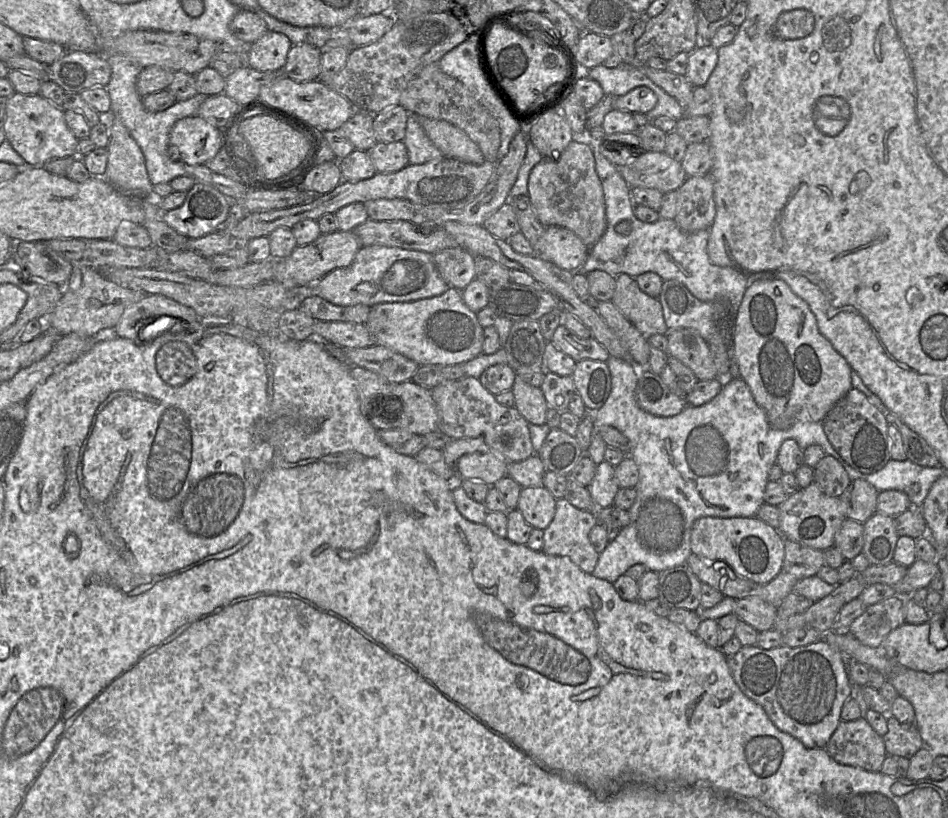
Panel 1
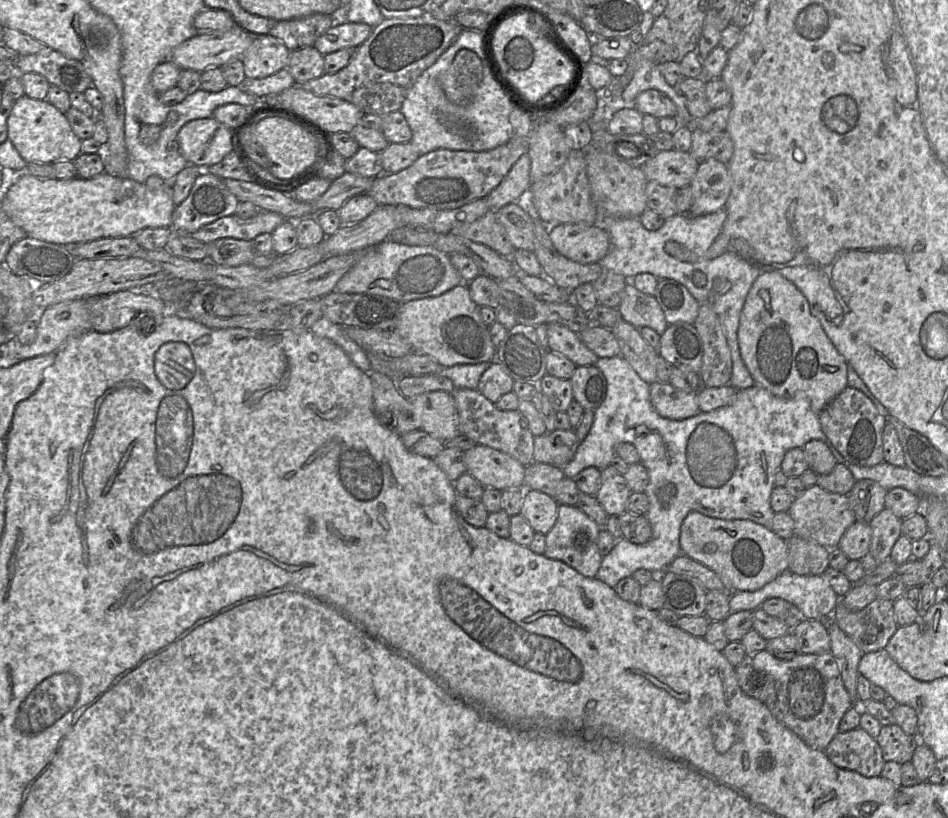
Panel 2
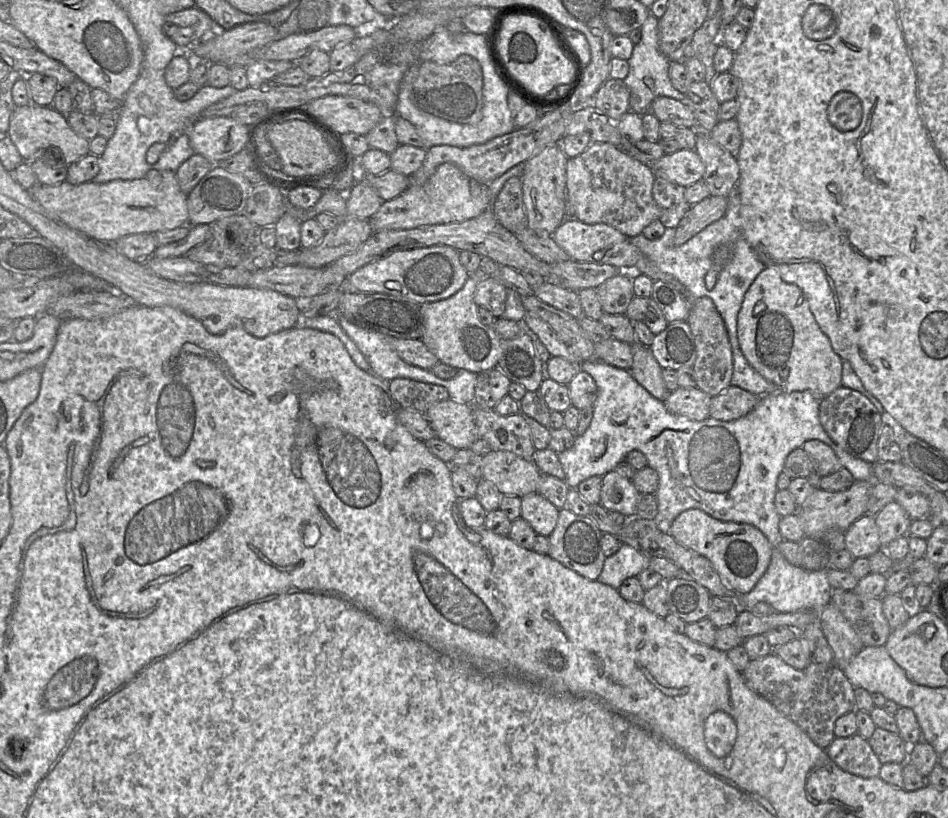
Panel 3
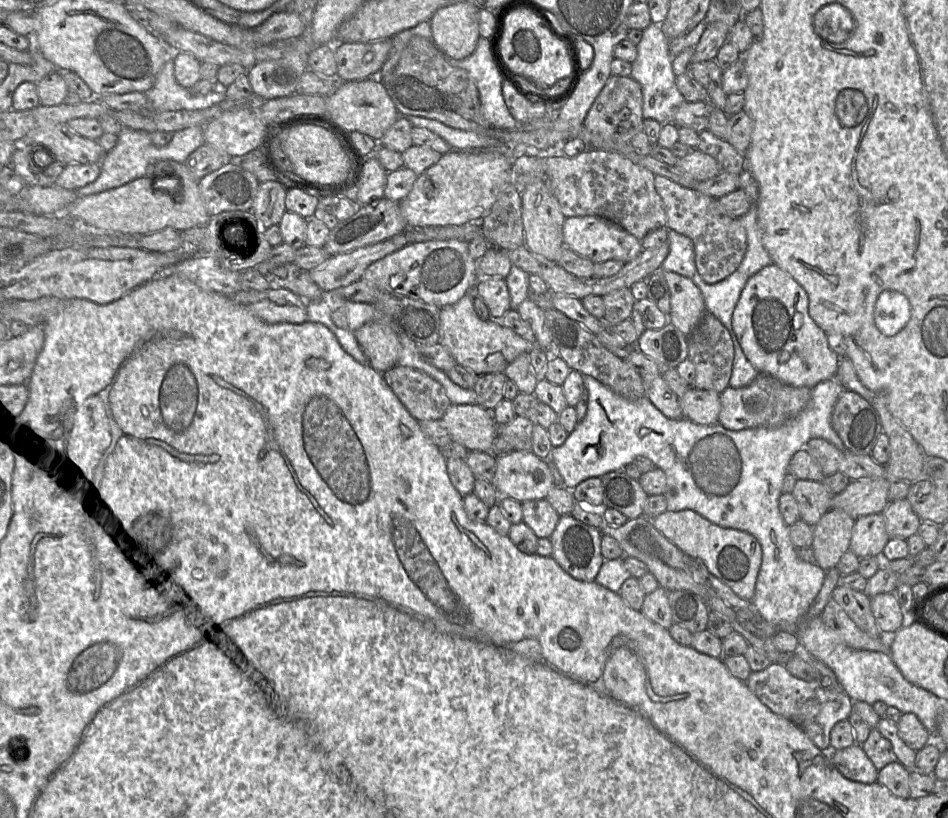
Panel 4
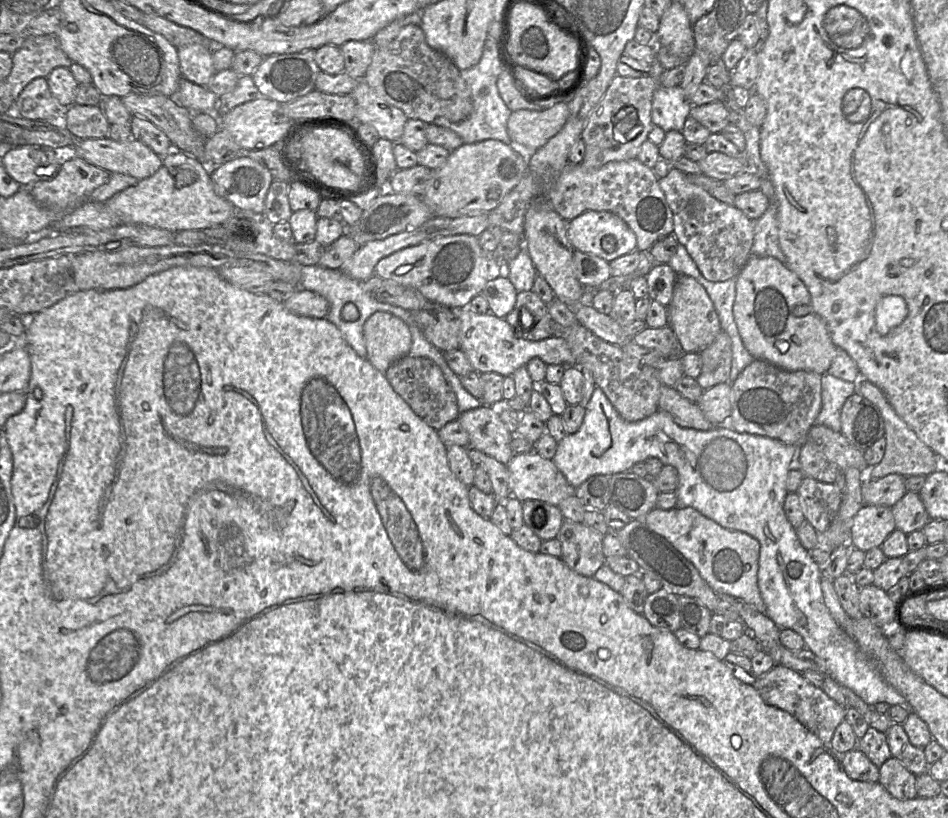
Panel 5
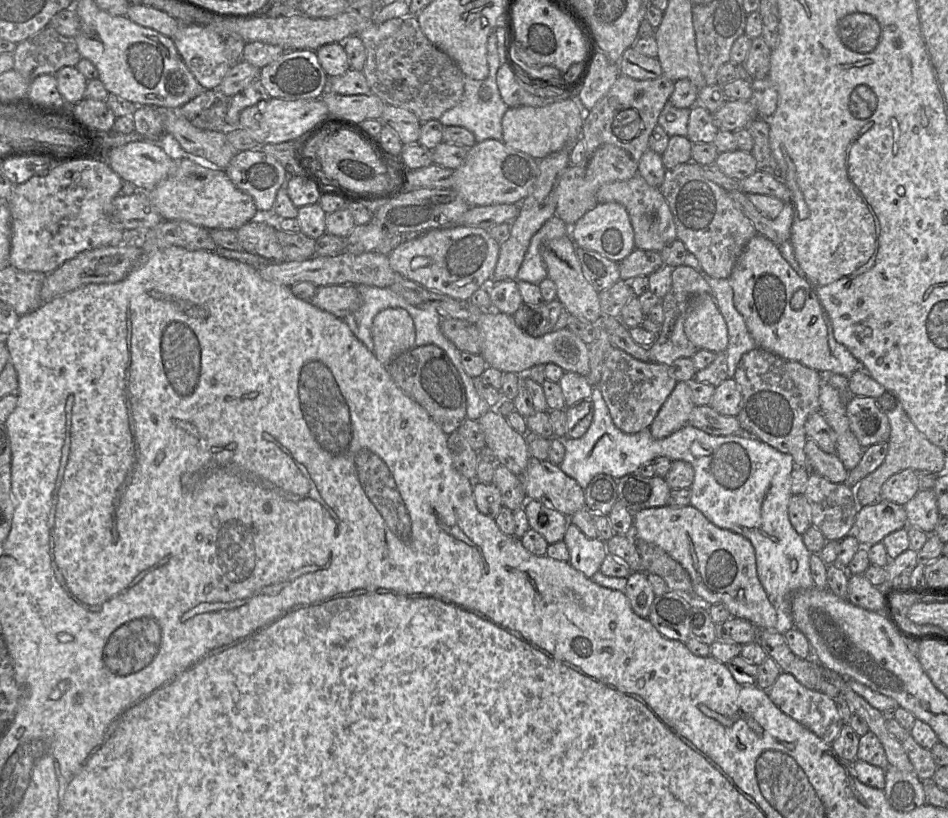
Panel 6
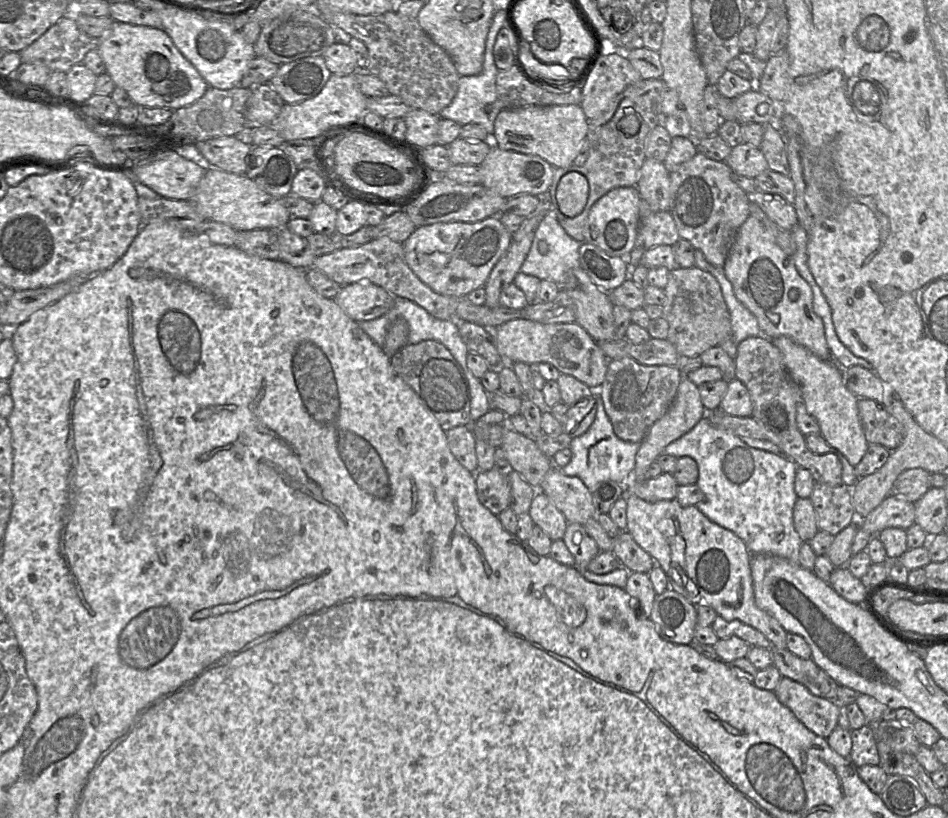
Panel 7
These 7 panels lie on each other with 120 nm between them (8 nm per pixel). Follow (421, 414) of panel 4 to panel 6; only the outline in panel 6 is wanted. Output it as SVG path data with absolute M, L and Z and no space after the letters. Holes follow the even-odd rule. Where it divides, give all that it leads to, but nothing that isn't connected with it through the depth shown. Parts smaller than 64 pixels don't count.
M434 344L413 347L396 357L386 368L402 392L421 405L445 434L450 435L467 419L465 384L440 347Z

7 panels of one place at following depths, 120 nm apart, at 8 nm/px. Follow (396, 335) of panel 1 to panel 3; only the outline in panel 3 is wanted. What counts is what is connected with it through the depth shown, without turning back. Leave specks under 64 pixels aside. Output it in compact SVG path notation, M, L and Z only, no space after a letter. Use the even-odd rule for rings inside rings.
M482 257L478 270L469 275L458 292L444 300L420 304L424 324L421 340L439 362L476 374L497 367L503 354L502 339L492 326L486 326L479 320L475 293L478 283L485 277L492 277L498 267L499 263L489 257Z

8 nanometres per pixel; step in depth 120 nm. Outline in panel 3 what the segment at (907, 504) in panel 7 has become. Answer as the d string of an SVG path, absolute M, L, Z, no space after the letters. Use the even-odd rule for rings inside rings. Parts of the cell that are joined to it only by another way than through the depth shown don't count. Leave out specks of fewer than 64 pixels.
M865 514L845 531L845 548L854 558L868 558L882 549L875 516Z

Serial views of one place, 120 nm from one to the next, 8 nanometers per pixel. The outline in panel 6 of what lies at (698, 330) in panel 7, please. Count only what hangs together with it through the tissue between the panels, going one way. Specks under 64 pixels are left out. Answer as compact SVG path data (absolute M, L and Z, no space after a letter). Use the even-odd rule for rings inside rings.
M681 265L673 268L671 288L661 299L661 305L664 312L664 320L661 325L661 331L657 335L656 341L648 348L650 361L671 365L679 358L692 358L698 349L687 338L684 323L686 311L690 300L702 293L711 293L709 284L692 267Z

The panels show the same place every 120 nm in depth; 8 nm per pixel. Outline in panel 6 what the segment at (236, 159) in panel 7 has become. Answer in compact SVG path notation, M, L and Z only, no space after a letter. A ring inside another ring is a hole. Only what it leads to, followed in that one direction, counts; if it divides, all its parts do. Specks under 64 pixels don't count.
M155 107L165 133L188 153L202 157L225 170L237 151L226 137L226 131L210 131L195 127L178 108Z

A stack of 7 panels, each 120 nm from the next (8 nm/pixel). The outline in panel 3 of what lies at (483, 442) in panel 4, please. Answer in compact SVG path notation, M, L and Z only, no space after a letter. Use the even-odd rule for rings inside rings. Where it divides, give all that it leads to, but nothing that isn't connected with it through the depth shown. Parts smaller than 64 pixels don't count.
M450 398L433 405L425 413L436 437L454 448L467 449L479 438L474 422L473 405Z

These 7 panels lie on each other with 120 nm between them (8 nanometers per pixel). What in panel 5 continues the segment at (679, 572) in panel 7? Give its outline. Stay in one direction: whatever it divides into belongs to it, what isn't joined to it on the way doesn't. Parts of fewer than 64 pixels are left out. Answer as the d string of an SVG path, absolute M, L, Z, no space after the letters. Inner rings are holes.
M655 507L644 521L656 533L668 540L699 571L715 593L724 593L753 605L766 613L766 606L758 586L760 543L745 532L729 530L692 507L663 510Z

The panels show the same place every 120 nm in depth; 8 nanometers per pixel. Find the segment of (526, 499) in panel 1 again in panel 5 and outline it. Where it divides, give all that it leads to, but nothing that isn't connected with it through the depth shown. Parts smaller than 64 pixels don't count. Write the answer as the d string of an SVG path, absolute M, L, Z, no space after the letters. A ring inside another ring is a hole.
M542 500L523 501L522 511L524 524L542 541L555 538L564 522L559 507Z

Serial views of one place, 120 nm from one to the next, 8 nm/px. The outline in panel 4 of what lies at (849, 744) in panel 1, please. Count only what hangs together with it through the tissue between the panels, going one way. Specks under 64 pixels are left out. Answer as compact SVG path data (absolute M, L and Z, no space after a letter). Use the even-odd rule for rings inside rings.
M859 743L831 751L831 757L835 767L846 778L862 783L877 781L879 770L873 765Z

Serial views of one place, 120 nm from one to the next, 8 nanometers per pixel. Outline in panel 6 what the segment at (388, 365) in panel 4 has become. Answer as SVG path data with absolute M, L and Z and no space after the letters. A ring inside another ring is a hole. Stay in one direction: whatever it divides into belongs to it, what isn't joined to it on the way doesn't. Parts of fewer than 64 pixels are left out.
M387 308L372 323L373 353L387 367L396 357L415 346L415 326L403 308Z

